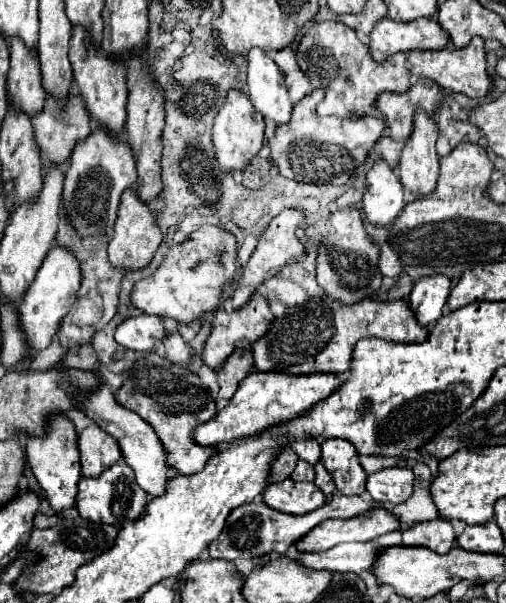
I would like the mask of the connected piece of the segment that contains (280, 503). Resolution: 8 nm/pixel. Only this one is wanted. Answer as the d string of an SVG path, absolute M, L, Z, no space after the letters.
M285 479L281 483L271 483L263 491L263 503L281 513L303 515L325 505L325 495L313 483L297 483L293 479Z

